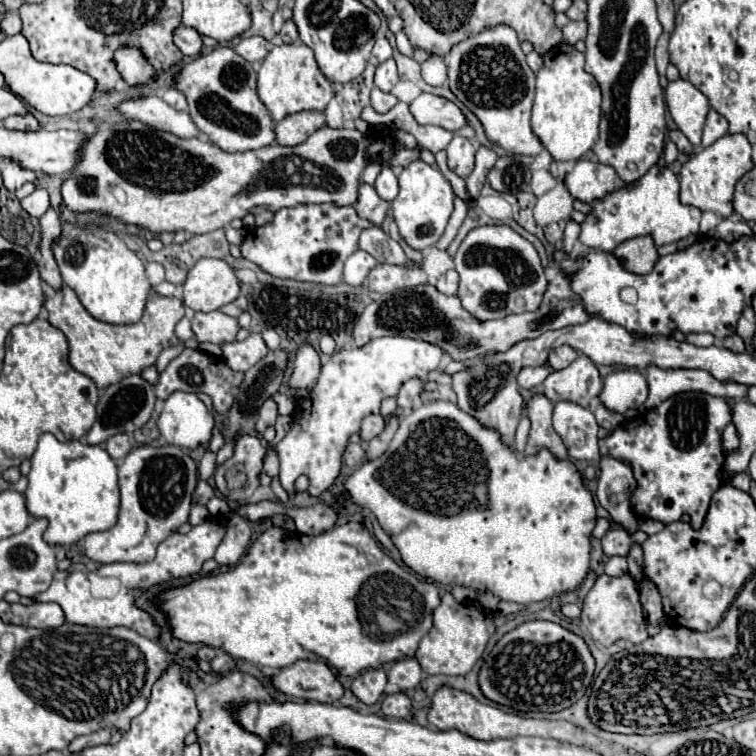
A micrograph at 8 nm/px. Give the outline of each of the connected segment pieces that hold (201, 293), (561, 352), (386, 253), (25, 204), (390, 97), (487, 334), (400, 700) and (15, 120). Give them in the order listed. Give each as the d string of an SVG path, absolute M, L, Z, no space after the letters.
M199 259L183 285L183 303L193 311L215 311L237 297L235 269L221 259Z
M561 345L561 347L557 347L557 349L553 349L553 351L549 353L549 365L551 365L553 369L563 369L565 365L573 363L577 357L579 357L579 353L577 353L573 347Z
M369 227L363 229L359 235L359 249L373 255L379 263L391 263L391 265L409 265L405 259L405 253L397 241L393 241L389 235L383 233L383 229Z
M37 187L31 195L21 199L21 207L31 215L31 217L41 217L49 209L49 195L45 189Z
M377 87L371 91L371 107L377 113L387 113L395 105L397 105L397 97L393 93L385 93L385 91L377 89Z
M559 273L547 285L543 301L535 313L509 315L497 321L477 321L471 313L465 313L457 297L447 297L439 293L433 285L419 285L413 289L387 293L373 299L365 307L363 315L357 319L353 337L355 337L355 345L365 345L375 337L385 337L385 335L421 339L441 347L443 353L447 353L453 361L471 363L493 353L503 353L511 349L515 343L525 339L535 339L545 331L563 329L569 325L581 325L587 319L591 317L585 317L585 309L581 309L581 301L577 301L575 293L569 293L569 281L565 281L565 277L561 277Z
M405 693L387 695L381 703L381 711L393 719L405 719L411 713L411 699Z
M27 113L27 115L13 115L5 119L5 129L13 129L13 131L37 131L39 123L37 119Z

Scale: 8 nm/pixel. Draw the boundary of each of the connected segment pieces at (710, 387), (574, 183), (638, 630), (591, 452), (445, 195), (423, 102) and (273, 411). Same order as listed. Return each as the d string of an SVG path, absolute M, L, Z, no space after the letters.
M649 365L647 383L649 397L643 403L643 409L653 409L681 391L703 391L725 399L745 397L747 393L745 385L721 385L701 369L659 369L657 365Z
M579 159L573 171L565 177L565 185L575 199L591 203L593 199L601 197L605 189L617 189L621 181L613 167Z
M601 575L591 591L585 595L583 607L581 607L581 623L589 629L591 637L595 643L609 647L617 639L629 639L633 643L641 643L647 637L647 627L643 625L643 615L641 615L641 603L637 595L621 595L623 581L631 581L627 575L625 577L609 577Z
M559 401L553 407L553 429L567 447L571 459L599 461L597 421L587 407L571 401Z
M417 159L417 161L409 163L407 167L403 167L403 171L399 173L399 195L393 199L391 209L393 209L395 223L399 225L401 237L413 249L423 251L423 249L435 245L445 231L445 225L453 211L453 187L441 175L439 169Z
M421 93L417 99L413 99L409 103L409 111L419 125L437 125L447 131L457 131L459 127L467 125L455 103L431 93Z
M267 399L261 409L259 409L259 419L255 423L255 431L261 435L265 433L267 427L275 425L275 419L277 419L277 403L273 399Z

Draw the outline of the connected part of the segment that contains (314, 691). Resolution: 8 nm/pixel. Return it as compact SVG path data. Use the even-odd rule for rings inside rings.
M297 661L273 675L273 685L287 697L305 701L337 703L343 695L343 685L323 661Z

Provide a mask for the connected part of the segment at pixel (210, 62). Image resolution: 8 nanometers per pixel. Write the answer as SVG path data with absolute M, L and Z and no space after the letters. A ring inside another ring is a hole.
M215 47L191 63L185 63L177 77L179 89L189 103L189 115L197 129L223 151L251 151L273 143L273 119L255 91L257 73L251 63L237 55L231 47Z

